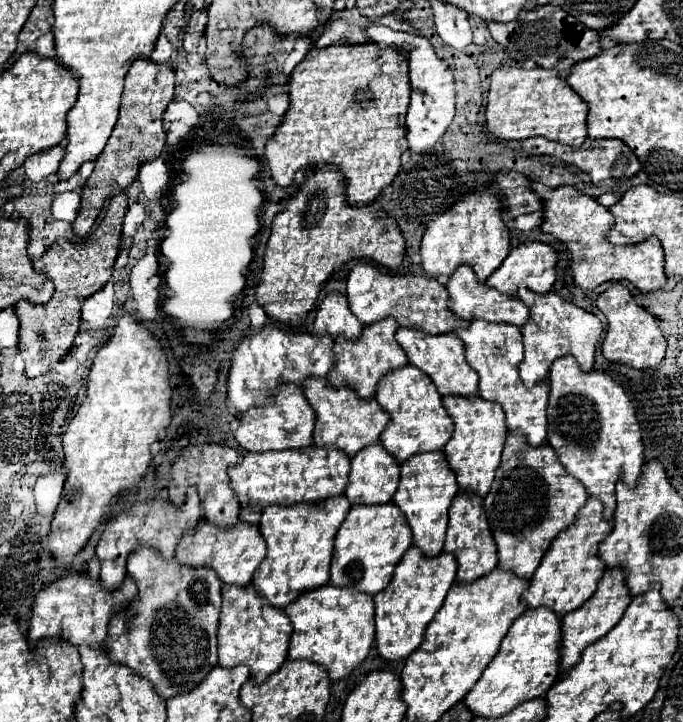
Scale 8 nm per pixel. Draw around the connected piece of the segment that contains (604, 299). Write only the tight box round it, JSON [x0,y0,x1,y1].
[596,283,666,369]

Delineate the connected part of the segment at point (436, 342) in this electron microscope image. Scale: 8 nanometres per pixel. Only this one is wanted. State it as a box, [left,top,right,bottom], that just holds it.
[396,327,478,397]

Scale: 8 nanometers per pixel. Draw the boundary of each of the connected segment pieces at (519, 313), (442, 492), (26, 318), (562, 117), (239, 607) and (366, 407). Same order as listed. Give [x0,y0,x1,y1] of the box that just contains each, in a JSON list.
[[446,265,528,327],[392,451,458,557],[14,193,128,379],[486,67,586,147],[218,585,292,685],[304,379,390,457]]

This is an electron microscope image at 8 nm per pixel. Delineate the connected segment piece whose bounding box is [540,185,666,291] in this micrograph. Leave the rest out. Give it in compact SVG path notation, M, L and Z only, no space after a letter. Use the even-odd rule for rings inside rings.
M570 185L556 187L542 199L542 225L544 233L550 233L566 245L570 251L570 269L574 285L580 289L594 289L606 281L630 281L640 291L654 291L664 287L664 253L656 237L644 243L616 246L604 239L604 233L614 225L612 213L590 195L578 193Z

